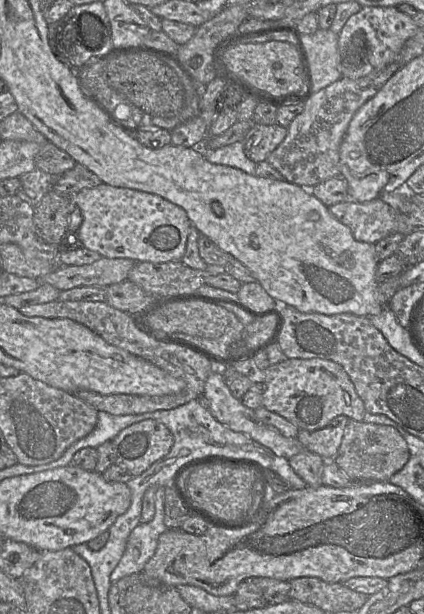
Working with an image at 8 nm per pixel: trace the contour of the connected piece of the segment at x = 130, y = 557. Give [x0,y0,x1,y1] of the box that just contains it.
[110,487,166,581]

